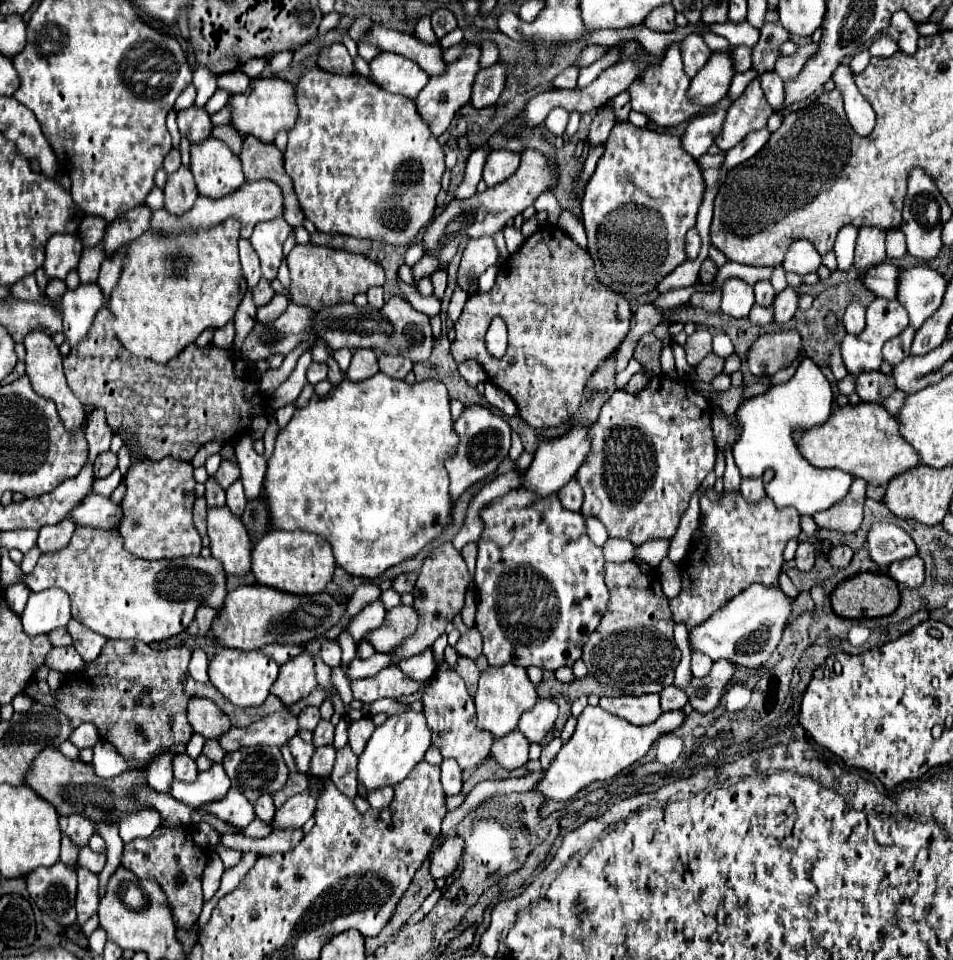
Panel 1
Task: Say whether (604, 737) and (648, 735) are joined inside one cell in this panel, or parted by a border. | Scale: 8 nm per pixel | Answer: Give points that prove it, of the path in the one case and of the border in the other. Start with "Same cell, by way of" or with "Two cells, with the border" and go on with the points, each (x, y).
Same cell, by way of (614, 746), (634, 748)

